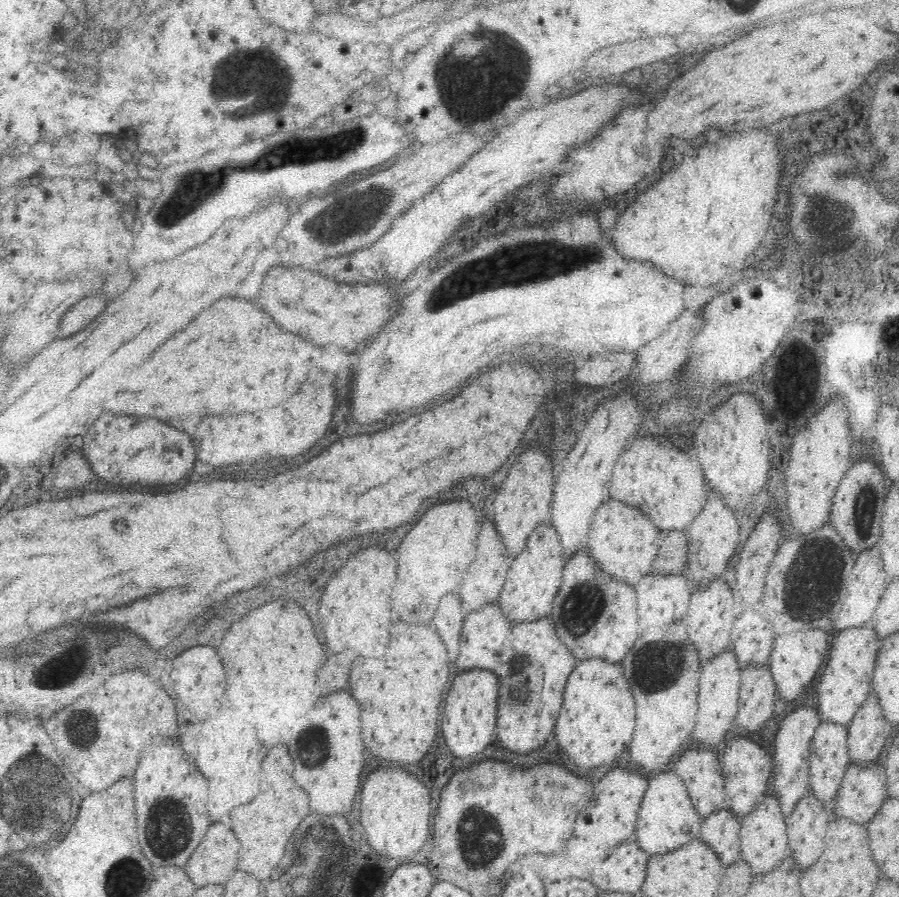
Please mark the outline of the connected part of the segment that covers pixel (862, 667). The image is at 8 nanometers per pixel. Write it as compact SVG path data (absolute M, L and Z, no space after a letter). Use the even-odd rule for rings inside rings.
M848 628L834 638L832 648L828 650L828 664L818 675L817 684L813 687L820 722L835 722L844 727L848 726L848 716L856 713L858 706L867 700L870 690L873 690L872 680L878 650L876 632L868 628ZM840 712L844 714L844 720L840 720Z

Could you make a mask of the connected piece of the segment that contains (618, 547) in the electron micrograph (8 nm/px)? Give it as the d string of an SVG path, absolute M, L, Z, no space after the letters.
M608 498L598 508L592 528L588 532L589 554L598 562L604 562L602 558L608 556L656 556L662 540L662 534L656 530L656 526L637 506L628 506L625 502Z

